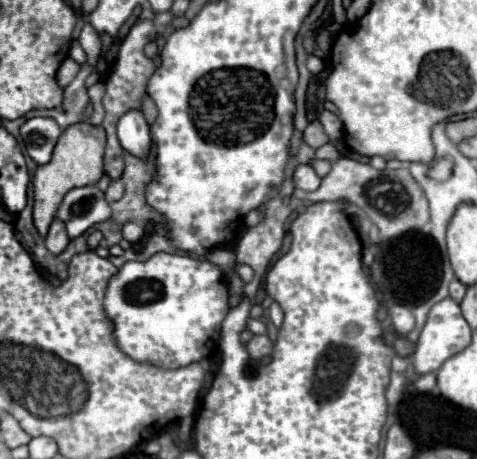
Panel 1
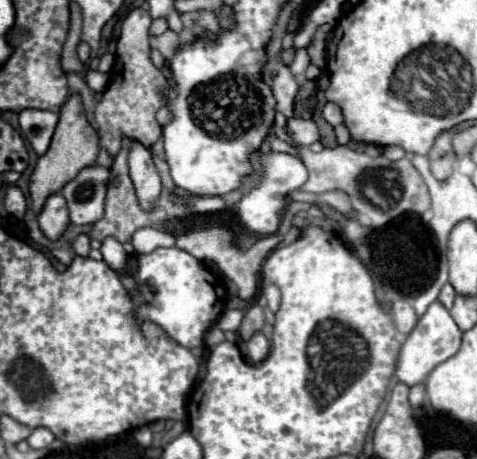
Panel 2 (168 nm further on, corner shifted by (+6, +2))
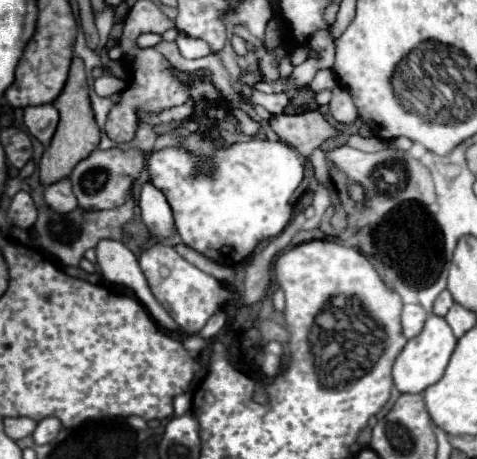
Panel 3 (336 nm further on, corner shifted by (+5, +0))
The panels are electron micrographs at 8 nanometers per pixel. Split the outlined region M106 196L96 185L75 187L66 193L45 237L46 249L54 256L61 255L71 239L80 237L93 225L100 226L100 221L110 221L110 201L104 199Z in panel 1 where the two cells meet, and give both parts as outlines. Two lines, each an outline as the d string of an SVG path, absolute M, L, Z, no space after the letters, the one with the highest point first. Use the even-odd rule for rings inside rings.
M85 185L84 187L75 187L69 193L66 193L62 203L58 206L56 218L64 222L68 238L74 239L84 234L90 227L100 226L100 221L112 219L109 199L106 201L104 197L107 193L100 191L96 185Z
M54 218L54 222L50 225L50 229L45 237L45 246L52 255L57 256L66 250L66 246L70 242L63 221Z

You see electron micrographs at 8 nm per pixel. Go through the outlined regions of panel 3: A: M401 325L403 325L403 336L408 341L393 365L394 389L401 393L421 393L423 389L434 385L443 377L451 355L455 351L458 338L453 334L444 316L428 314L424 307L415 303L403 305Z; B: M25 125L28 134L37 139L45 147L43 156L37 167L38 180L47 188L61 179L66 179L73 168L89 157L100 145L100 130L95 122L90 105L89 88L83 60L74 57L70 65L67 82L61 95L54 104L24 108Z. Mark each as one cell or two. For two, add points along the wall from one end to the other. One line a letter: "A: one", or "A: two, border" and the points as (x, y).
A: two, border (430, 314), (424, 321), (420, 331), (407, 339)
B: two, border (54, 104), (59, 118), (46, 148)

